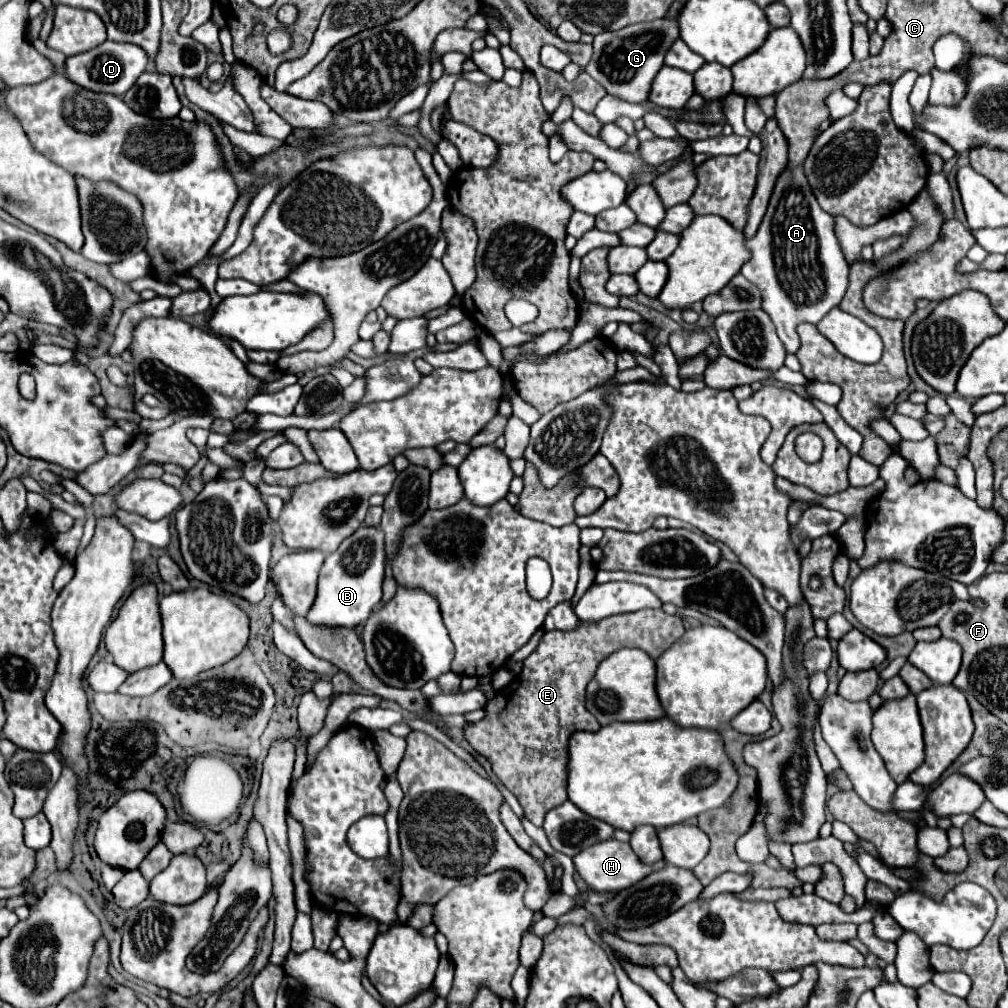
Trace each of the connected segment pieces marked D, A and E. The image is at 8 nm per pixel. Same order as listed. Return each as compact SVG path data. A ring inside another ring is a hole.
M105 40L93 50L87 50L83 54L69 56L65 60L65 70L63 74L77 86L83 86L93 92L107 92L115 96L123 96L139 78L139 74L147 68L147 54L135 46L135 44L125 44L125 42L111 42Z
M803 166L785 168L773 188L765 218L757 230L757 234L745 242L749 252L753 254L745 266L741 266L741 274L753 282L761 290L761 308L771 316L781 342L785 344L787 352L795 354L799 350L799 338L795 328L801 322L819 322L831 308L839 306L845 290L847 290L847 276L849 276L849 262L841 250L841 244L833 232L833 216L821 210L817 198L813 198L813 190L809 180L805 178Z
M645 608L629 614L615 614L611 618L603 618L601 622L577 622L573 630L549 630L537 650L525 658L521 674L511 680L505 688L497 690L493 700L485 704L485 718L479 722L465 724L465 740L473 746L473 750L485 756L495 772L495 776L503 782L503 786L515 794L519 804L523 806L525 818L535 826L543 824L545 814L563 804L567 800L567 740L575 730L597 730L599 722L585 708L585 686L593 678L599 662L615 650L621 648L641 648L653 660L663 654L673 642L677 642L685 634L685 626L681 618L663 612L661 608Z

